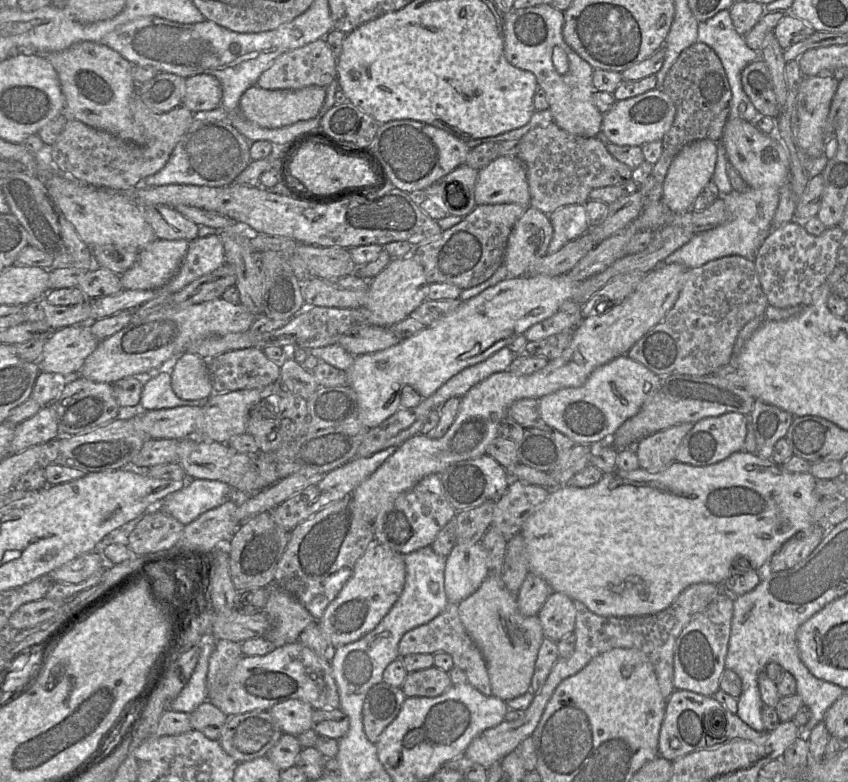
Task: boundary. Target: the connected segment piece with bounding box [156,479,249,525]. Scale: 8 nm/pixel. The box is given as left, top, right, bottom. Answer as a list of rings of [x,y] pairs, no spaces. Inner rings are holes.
[[[187,479],[182,489],[168,494],[156,507],[160,507],[180,523],[187,525],[226,500],[239,502],[246,497],[249,496],[232,490],[222,481]]]

